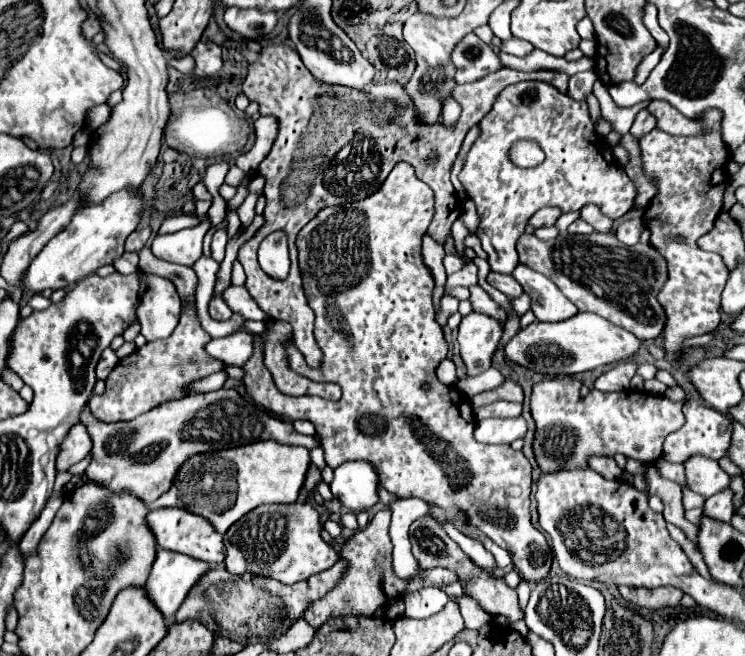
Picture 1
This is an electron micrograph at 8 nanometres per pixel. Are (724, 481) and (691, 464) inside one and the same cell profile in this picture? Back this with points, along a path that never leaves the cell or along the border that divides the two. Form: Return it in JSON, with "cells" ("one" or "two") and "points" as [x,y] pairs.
{"cells":"one","points":[[709,479]]}

